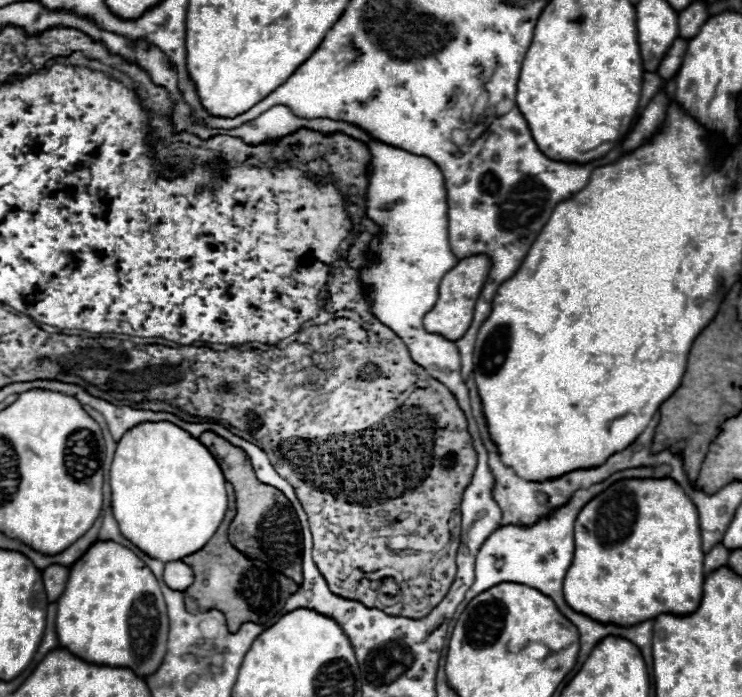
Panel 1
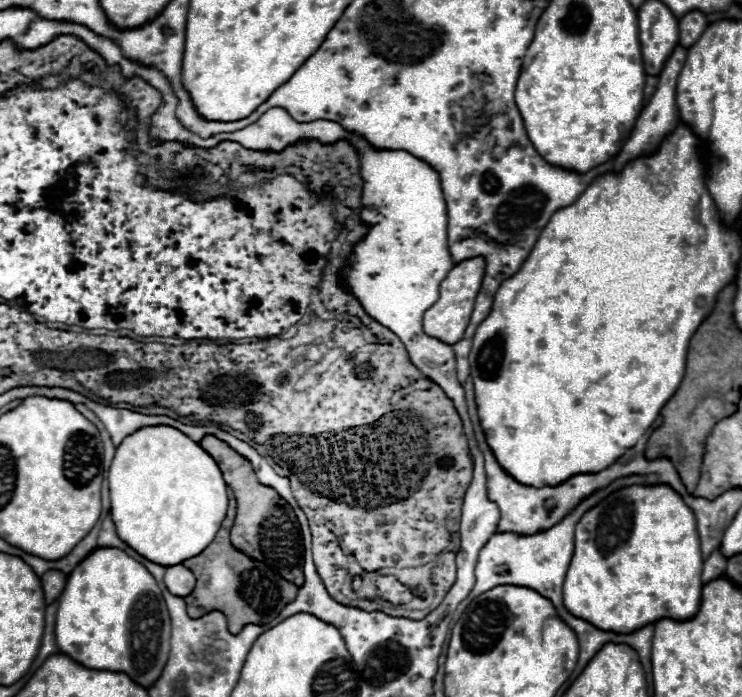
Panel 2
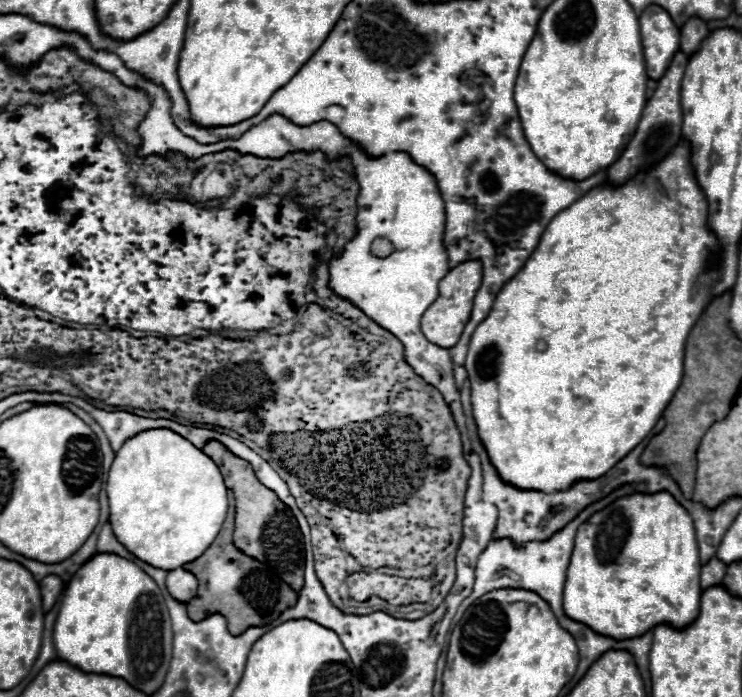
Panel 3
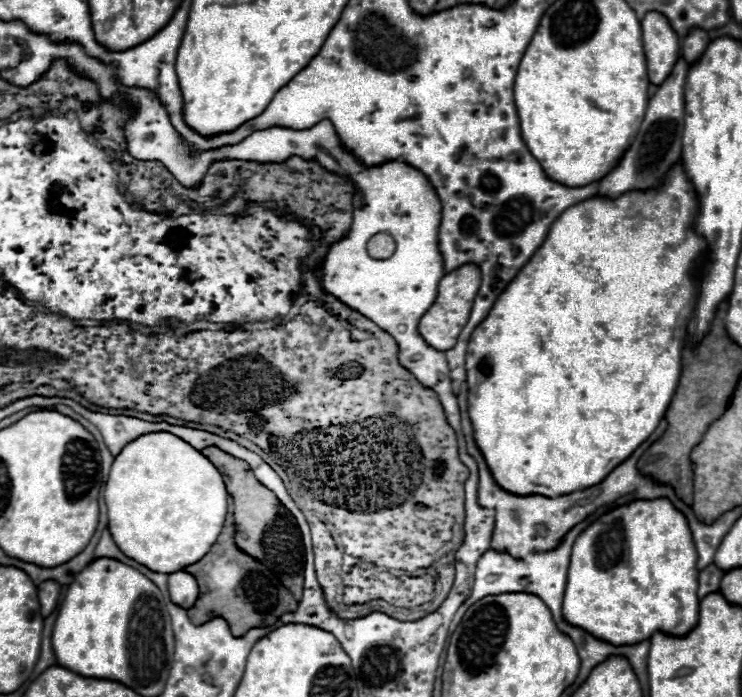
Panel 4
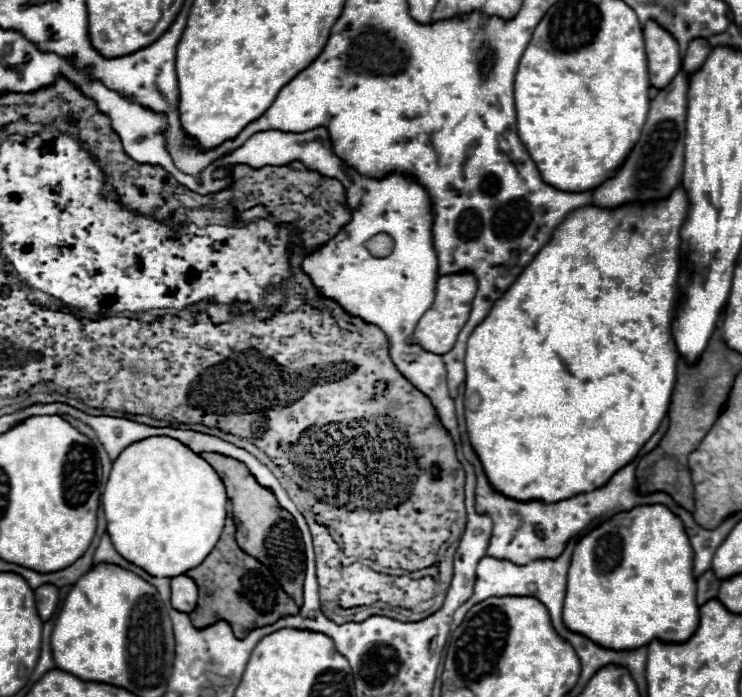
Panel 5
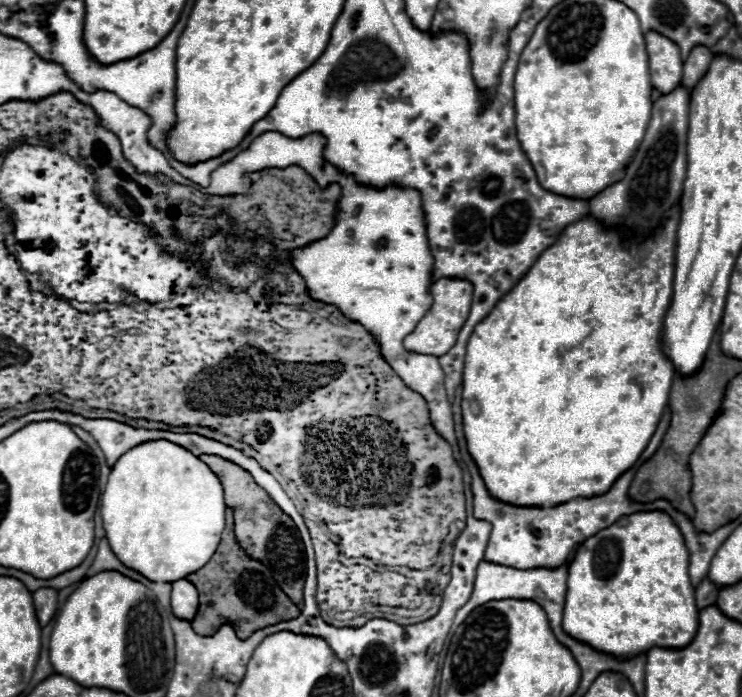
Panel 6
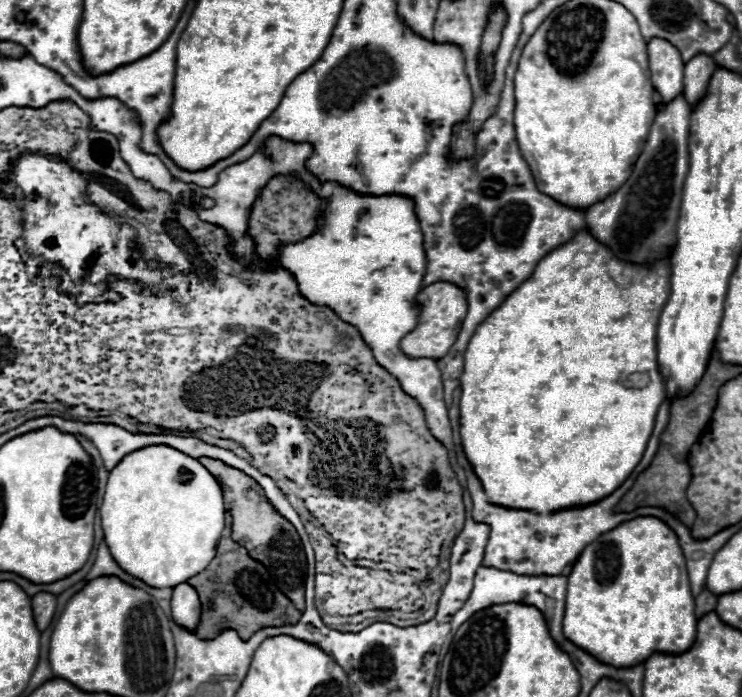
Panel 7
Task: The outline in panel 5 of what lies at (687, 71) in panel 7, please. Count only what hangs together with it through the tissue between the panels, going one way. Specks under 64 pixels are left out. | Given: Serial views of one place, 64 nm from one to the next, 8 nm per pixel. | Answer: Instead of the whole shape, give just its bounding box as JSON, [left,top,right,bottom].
[682,38,710,76]

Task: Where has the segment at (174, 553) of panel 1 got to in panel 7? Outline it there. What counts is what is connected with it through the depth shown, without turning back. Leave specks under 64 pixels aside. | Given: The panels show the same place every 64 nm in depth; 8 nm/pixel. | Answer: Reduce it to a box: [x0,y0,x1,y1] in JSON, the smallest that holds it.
[100,444,224,588]

